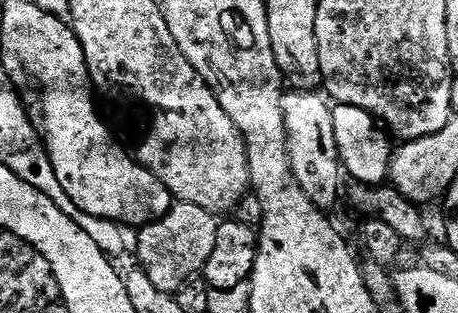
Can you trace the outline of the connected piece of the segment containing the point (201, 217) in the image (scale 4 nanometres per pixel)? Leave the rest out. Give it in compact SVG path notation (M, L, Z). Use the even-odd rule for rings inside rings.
M182 202L172 203L171 209L161 219L142 225L139 232L139 260L141 270L149 274L149 279L157 290L178 293L178 288L190 276L204 271L209 262L209 254L213 254L213 245L217 243L217 230L220 221L216 213L205 210L201 206L193 206Z

